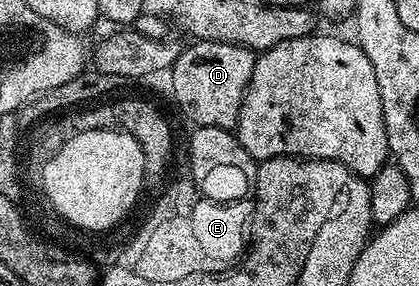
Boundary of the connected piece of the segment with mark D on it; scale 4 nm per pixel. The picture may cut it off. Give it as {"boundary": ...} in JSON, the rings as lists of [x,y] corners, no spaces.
{"boundary":[[[199,40],[190,45],[190,48],[186,47],[178,54],[171,69],[174,102],[181,107],[181,112],[190,120],[190,125],[198,128],[236,129],[239,110],[243,106],[243,98],[245,91],[249,88],[258,53],[252,48],[214,40]]]}

